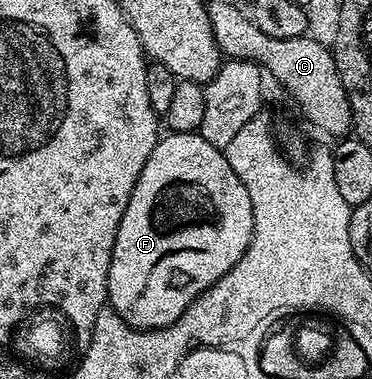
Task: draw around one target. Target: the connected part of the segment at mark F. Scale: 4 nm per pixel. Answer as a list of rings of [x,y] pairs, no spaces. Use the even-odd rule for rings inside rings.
[[[171,132],[164,135],[159,145],[149,154],[149,162],[141,170],[141,178],[137,178],[137,186],[133,186],[133,194],[129,198],[129,206],[125,206],[125,214],[121,218],[121,226],[117,226],[117,242],[113,242],[113,258],[109,262],[109,278],[107,279],[107,304],[126,322],[130,328],[150,330],[167,328],[170,324],[178,324],[181,314],[191,307],[191,303],[202,292],[208,292],[245,254],[251,241],[255,239],[255,223],[253,222],[253,204],[249,202],[249,190],[241,186],[241,178],[233,174],[233,166],[229,166],[224,149],[211,146],[198,132]]]

